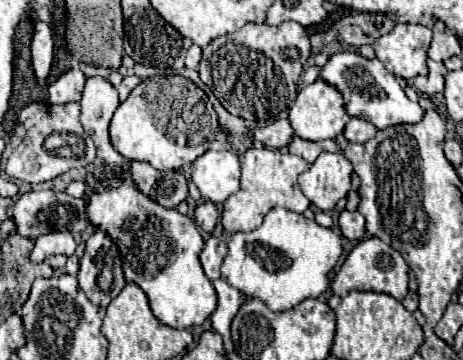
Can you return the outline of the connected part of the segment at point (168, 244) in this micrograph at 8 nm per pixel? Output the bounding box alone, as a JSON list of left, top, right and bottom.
[81,77,217,329]

